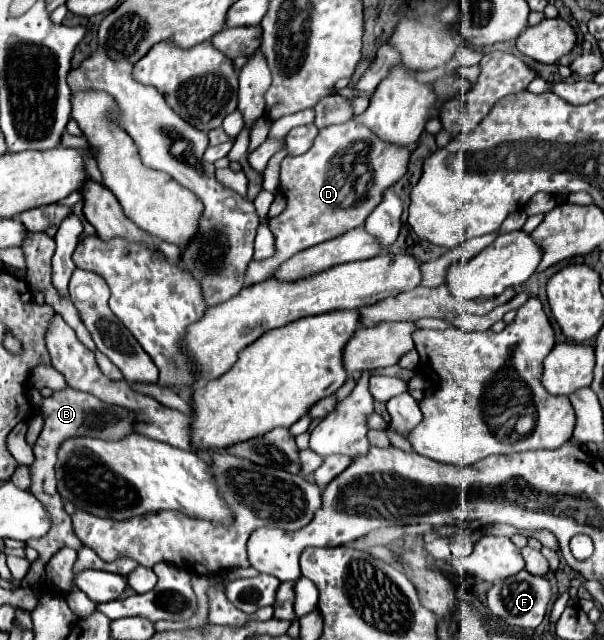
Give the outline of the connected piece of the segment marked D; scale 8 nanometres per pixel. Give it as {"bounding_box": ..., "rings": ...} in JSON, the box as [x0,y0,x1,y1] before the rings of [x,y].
{"bounding_box":[244,120,408,284],"rings":[[[352,120],[322,128],[308,152],[286,156],[280,162],[280,190],[286,196],[286,208],[280,216],[270,218],[276,252],[266,260],[252,260],[244,284],[262,282],[294,254],[362,226],[368,214],[380,204],[384,190],[406,174],[408,158],[408,148],[386,144]]]}

